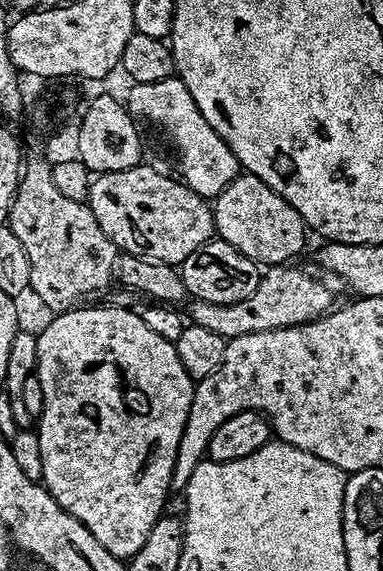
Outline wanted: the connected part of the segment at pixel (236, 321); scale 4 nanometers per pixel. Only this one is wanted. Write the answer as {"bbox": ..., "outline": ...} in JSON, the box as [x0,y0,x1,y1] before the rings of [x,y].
{"bbox":[185,264,333,339],"outline":[[[291,264],[270,267],[260,277],[257,292],[253,292],[253,296],[249,296],[249,300],[237,300],[237,304],[209,304],[198,300],[192,301],[190,303],[192,306],[185,310],[186,317],[194,325],[201,328],[209,328],[213,332],[217,332],[217,336],[225,339],[245,336],[249,332],[265,332],[266,330],[276,330],[286,326],[296,326],[302,322],[311,322],[315,318],[320,318],[322,314],[326,314],[333,306],[331,294],[326,290],[328,287],[322,281],[319,283],[313,275],[306,274],[303,270],[294,270],[293,267],[294,265]]]}

